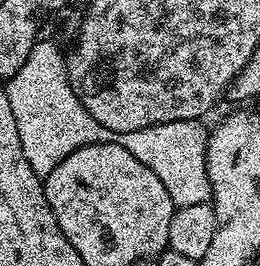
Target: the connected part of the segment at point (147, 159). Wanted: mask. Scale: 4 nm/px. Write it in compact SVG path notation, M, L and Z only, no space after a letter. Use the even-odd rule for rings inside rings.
M181 119L171 123L161 123L155 127L145 127L144 129L129 131L123 135L118 135L116 141L121 147L128 149L128 153L132 153L132 157L136 157L136 161L148 165L148 169L152 169L152 173L156 173L156 177L160 177L160 181L164 181L164 189L168 189L168 197L172 197L175 208L200 205L201 203L210 203L212 199L210 194L210 178L206 168L206 140L208 138L208 131L207 128L202 128L202 125L197 119Z

